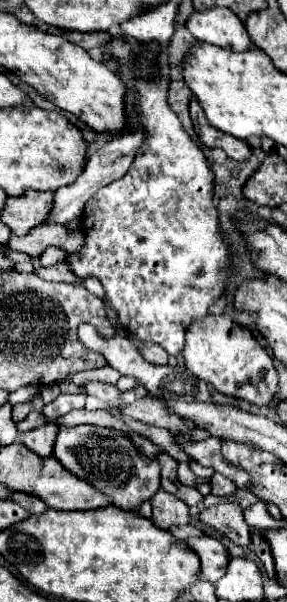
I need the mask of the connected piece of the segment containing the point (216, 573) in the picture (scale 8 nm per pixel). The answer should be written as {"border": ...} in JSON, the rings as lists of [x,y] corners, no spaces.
{"border":[[[192,536],[186,540],[186,544],[200,558],[200,580],[218,582],[224,576],[230,560],[228,548],[212,536]]]}

